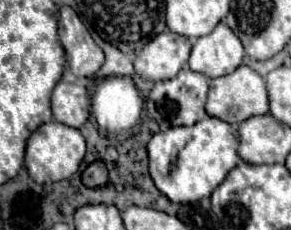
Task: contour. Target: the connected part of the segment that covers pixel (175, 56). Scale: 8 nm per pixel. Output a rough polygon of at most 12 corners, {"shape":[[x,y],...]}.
{"shape":[[161,32],[135,58],[143,80],[169,80],[187,64],[191,40]]}

